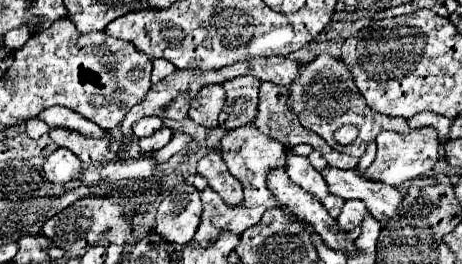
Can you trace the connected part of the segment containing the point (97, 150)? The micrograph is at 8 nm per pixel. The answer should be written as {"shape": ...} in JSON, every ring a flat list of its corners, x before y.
{"shape":[[50,129,50,139,56,145,62,145,70,149,82,163,96,163,96,161,122,161,116,157,116,153,110,151,110,139,94,139,94,137,84,137,76,131,68,129]]}

